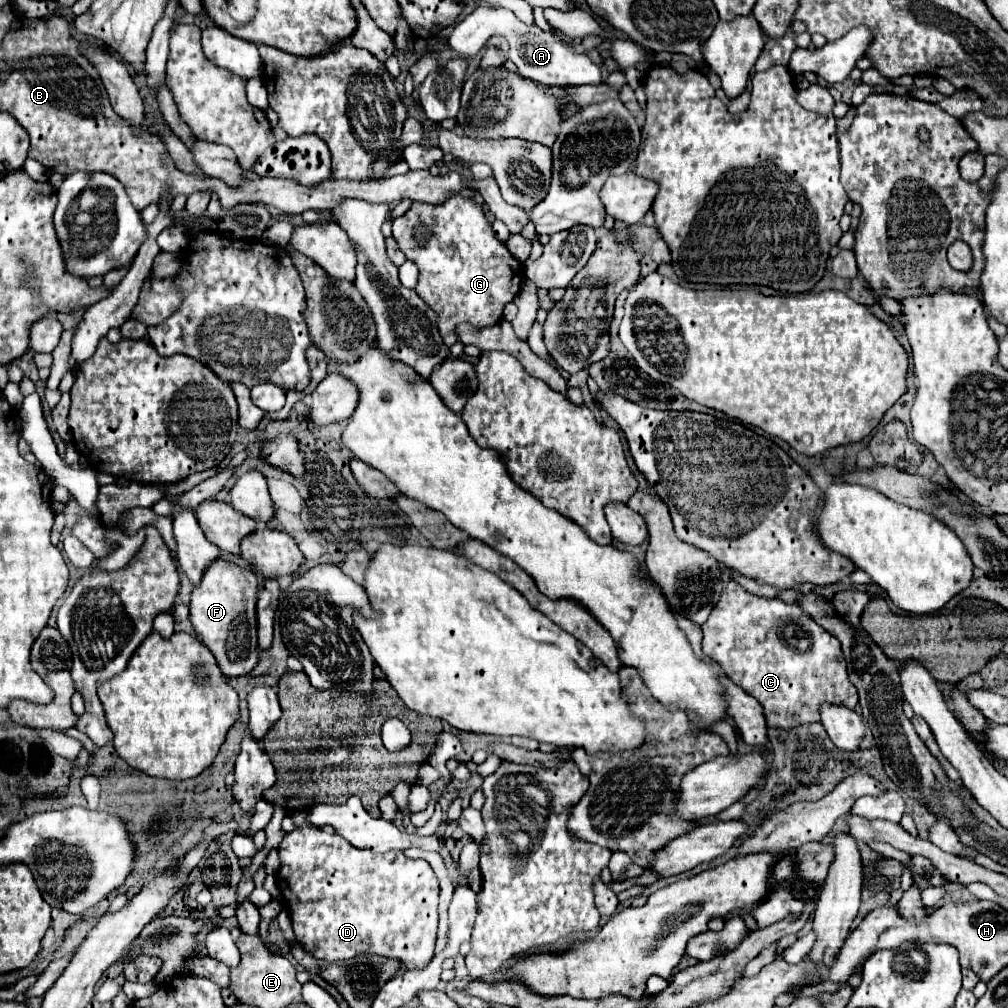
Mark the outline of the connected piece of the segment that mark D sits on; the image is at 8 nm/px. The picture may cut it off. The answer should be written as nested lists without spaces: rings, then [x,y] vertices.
[[[305,811],[293,813],[293,821],[299,827],[287,833],[279,847],[283,867],[275,877],[299,945],[315,955],[315,959],[327,963],[351,959],[359,953],[373,953],[385,959],[403,961],[403,967],[409,971],[427,967],[433,959],[439,921],[440,887],[431,865],[425,859],[409,859],[403,851],[373,853],[369,849],[357,849],[345,839],[325,835],[325,831],[313,827]]]

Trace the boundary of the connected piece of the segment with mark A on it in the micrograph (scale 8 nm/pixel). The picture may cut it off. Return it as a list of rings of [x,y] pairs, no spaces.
[[[477,7],[471,15],[467,15],[453,27],[449,45],[457,51],[459,57],[475,57],[477,51],[481,51],[488,39],[495,35],[503,35],[509,41],[511,45],[507,53],[509,59],[517,65],[519,73],[531,81],[545,81],[545,85],[561,85],[561,87],[601,83],[601,69],[587,55],[579,55],[573,49],[565,47],[559,39],[555,39],[555,35],[539,29],[537,25],[525,25],[509,9]]]

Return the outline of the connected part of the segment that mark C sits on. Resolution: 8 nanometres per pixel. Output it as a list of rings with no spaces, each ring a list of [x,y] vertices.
[[[731,581],[723,589],[709,619],[703,623],[703,635],[703,653],[717,661],[737,687],[753,695],[763,705],[769,727],[791,729],[803,723],[819,721],[821,703],[843,705],[847,709],[855,709],[857,705],[857,689],[847,677],[847,663],[839,649],[839,641],[819,627],[813,617],[807,617],[799,605],[779,601],[777,597],[767,599],[751,595],[739,583]]]

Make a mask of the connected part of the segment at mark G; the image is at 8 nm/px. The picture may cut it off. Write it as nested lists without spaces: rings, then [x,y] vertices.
[[[465,195],[451,197],[451,201],[443,201],[443,205],[413,203],[405,215],[393,219],[393,237],[405,257],[413,261],[419,269],[419,283],[415,285],[415,291],[437,313],[439,333],[447,347],[457,343],[455,327],[459,323],[467,321],[475,327],[497,325],[501,321],[503,307],[513,301],[525,279],[523,263],[517,261],[509,253],[509,249],[493,235],[491,223],[487,223],[483,209]]]

